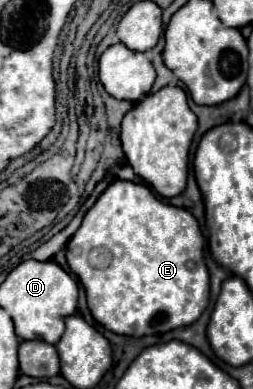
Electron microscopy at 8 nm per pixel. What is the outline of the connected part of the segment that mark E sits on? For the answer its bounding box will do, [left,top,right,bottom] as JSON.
[67,180,209,334]

